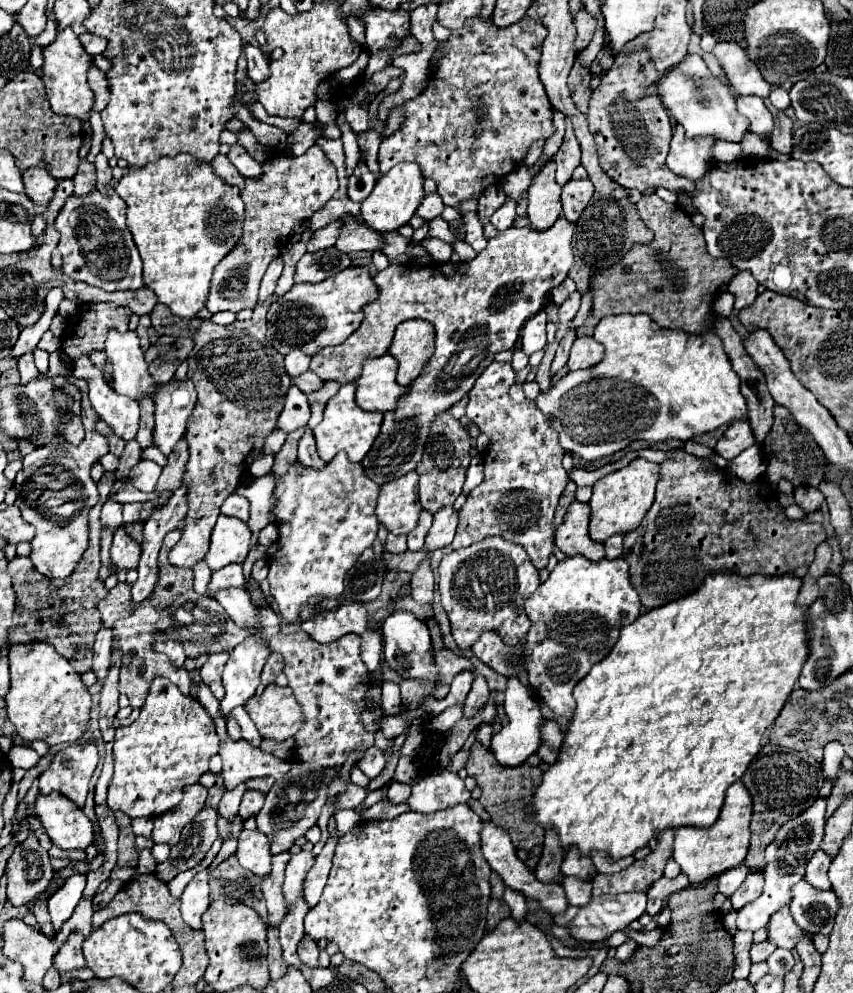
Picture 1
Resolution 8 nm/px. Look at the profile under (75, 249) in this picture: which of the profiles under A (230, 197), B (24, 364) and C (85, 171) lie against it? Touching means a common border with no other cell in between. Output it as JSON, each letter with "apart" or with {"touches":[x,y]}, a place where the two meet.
{"A":{"touches":[131,232]},"B":"apart","C":{"touches":[84,195]}}

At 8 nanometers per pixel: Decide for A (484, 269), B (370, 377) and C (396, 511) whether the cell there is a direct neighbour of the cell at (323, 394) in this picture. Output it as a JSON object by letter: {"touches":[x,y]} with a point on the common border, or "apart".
{"A":{"touches":[333,381]},"B":"apart","C":"apart"}

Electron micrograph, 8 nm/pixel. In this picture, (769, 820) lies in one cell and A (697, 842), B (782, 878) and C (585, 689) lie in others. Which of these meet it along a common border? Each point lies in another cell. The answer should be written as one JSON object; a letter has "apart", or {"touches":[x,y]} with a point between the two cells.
{"A":{"touches":[750,819]},"B":{"touches":[779,829]},"C":{"touches":[748,765]}}

